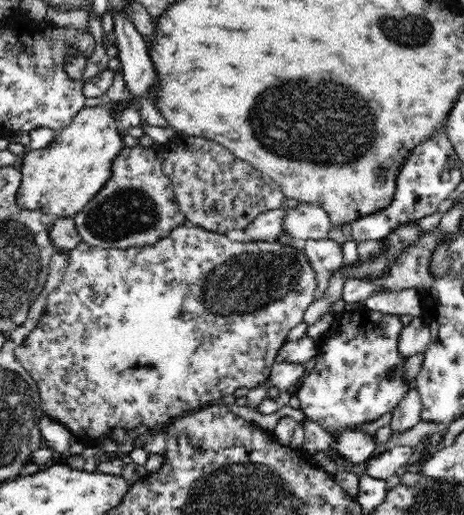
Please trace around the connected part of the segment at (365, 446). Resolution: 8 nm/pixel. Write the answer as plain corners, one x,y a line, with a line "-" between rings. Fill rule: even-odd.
354,429
344,431
335,438
335,441
334,449
337,450
337,455
351,463
363,463
369,460
377,446
375,437

